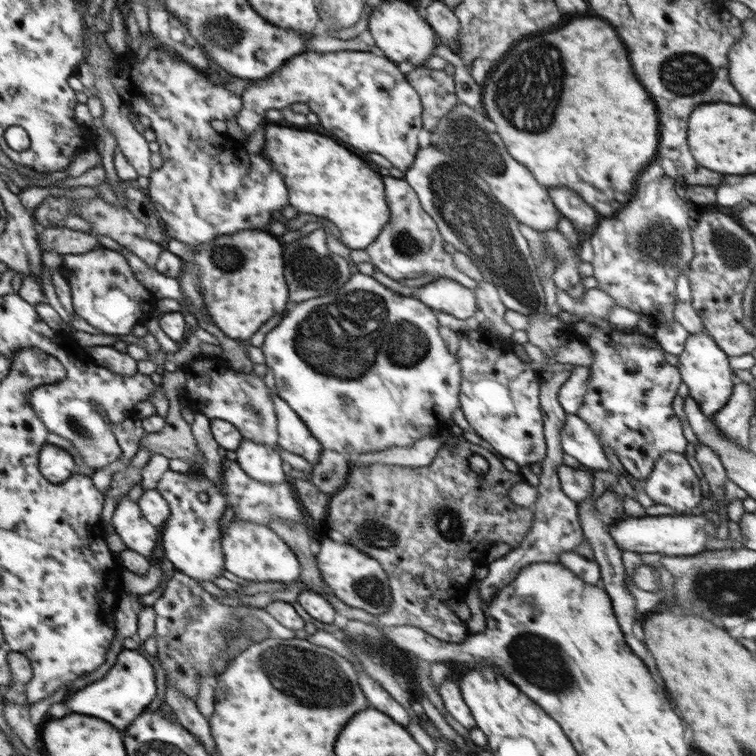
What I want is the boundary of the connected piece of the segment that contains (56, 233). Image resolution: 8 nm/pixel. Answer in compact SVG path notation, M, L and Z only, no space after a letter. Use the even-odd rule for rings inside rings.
M48 227L39 235L41 250L53 250L61 255L84 254L101 246L92 232L80 232L62 227Z

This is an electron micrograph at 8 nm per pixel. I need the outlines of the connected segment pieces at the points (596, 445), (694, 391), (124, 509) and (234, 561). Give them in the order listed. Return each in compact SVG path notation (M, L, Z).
M567 414L561 430L561 447L580 464L593 471L609 470L610 462L598 436L578 415Z
M706 330L688 336L684 350L678 356L677 367L681 379L688 386L689 396L700 405L700 410L706 416L713 416L728 402L736 378L729 365L729 356L714 342Z
M127 498L122 499L111 516L111 523L128 549L145 558L152 555L160 529L152 526L144 518L137 503Z
M233 517L222 536L224 568L233 575L256 582L290 583L298 580L301 565L294 551L266 525Z

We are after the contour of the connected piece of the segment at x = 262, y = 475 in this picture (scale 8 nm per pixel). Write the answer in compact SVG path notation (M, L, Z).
M243 438L235 452L235 461L250 478L264 484L280 484L286 480L284 461L272 446Z

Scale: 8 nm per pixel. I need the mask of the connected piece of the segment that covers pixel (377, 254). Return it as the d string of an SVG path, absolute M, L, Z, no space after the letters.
M396 180L396 184L386 186L386 202L390 208L390 218L380 236L365 248L375 268L394 280L416 278L421 274L433 274L436 279L449 278L470 289L476 289L477 281L457 270L453 256L444 249L436 221L422 208L416 192L407 180Z

